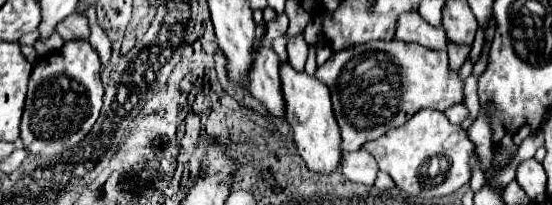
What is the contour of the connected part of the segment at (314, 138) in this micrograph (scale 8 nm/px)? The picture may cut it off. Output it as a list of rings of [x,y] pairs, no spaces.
[[[290,64],[280,66],[280,80],[282,92],[286,100],[286,122],[294,134],[294,142],[298,154],[304,158],[306,166],[314,174],[332,174],[342,166],[342,150],[340,150],[340,128],[332,114],[330,92],[326,84],[308,76],[306,72],[296,72]]]

